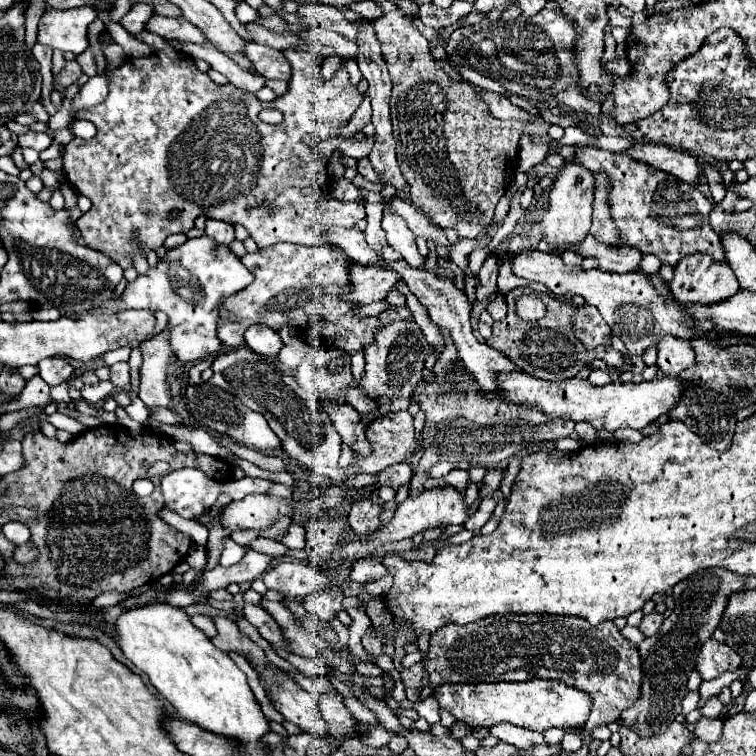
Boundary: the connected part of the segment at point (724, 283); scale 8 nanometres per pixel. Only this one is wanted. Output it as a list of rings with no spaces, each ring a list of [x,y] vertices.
[[[689,254],[675,266],[675,276],[669,282],[669,290],[679,302],[699,302],[699,304],[715,304],[739,290],[737,276],[729,270],[727,262],[713,262],[709,254]]]

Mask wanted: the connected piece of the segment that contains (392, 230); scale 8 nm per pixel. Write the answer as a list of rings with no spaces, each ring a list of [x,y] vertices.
[[[385,202],[385,212],[383,212],[383,230],[387,232],[389,246],[393,246],[409,262],[409,266],[417,270],[425,268],[425,258],[417,252],[413,232],[407,228],[407,224],[397,214],[393,214],[387,208],[387,202]]]

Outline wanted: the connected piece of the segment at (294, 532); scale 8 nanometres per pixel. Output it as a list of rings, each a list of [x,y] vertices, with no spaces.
[[[291,524],[287,534],[281,538],[287,548],[303,548],[305,546],[305,528],[299,524]]]

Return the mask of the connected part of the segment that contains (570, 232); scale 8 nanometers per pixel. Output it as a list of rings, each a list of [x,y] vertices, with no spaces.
[[[575,158],[565,162],[563,168],[559,168],[553,188],[549,192],[549,208],[541,220],[543,238],[549,242],[551,248],[563,250],[565,246],[573,246],[587,236],[593,214],[593,190],[595,190],[593,172],[585,170],[585,166],[581,166]]]

